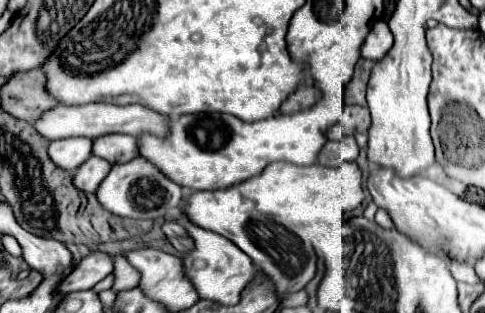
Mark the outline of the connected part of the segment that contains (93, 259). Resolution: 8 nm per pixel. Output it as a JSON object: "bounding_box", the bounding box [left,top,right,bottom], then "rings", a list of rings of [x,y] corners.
{"bounding_box":[59,250,113,294],"rings":[[[101,250],[89,252],[75,268],[73,272],[59,284],[59,290],[63,294],[71,294],[77,290],[91,290],[99,280],[109,276],[113,272],[113,256]]]}

